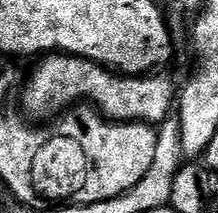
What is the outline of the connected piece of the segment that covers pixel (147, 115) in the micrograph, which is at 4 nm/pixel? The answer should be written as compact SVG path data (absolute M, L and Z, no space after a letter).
M63 53L45 54L37 63L23 80L19 101L23 114L32 121L55 120L65 109L87 101L109 120L159 125L173 114L178 99L177 84L158 75L162 73L121 75L89 59Z

